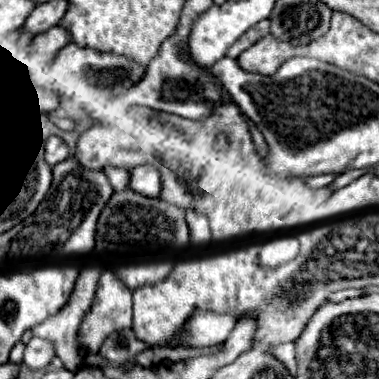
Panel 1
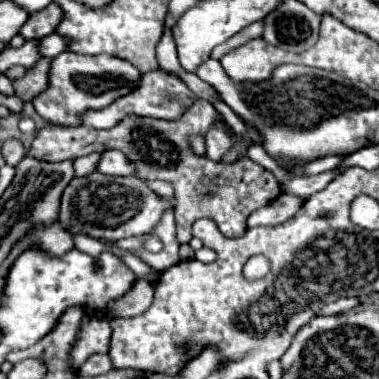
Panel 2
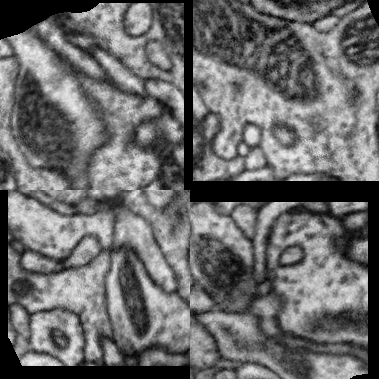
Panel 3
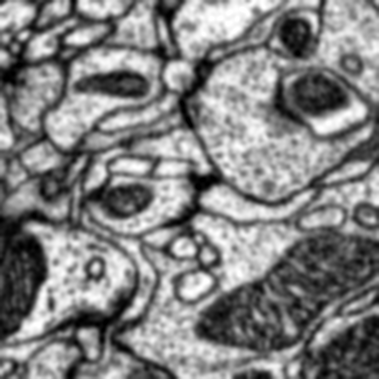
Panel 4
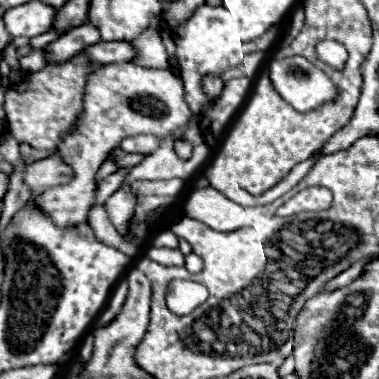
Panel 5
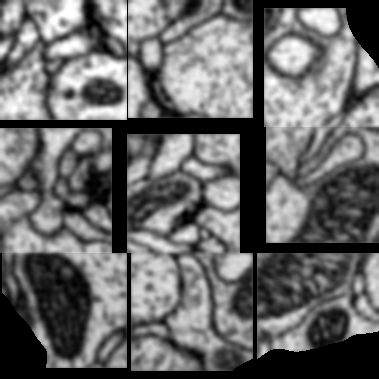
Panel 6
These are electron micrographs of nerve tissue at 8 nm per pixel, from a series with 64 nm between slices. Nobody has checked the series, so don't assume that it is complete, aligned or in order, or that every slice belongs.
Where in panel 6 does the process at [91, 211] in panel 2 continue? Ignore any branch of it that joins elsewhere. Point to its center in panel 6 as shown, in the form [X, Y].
[162, 206]

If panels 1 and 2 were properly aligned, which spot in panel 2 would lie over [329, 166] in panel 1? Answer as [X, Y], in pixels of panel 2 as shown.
[320, 157]

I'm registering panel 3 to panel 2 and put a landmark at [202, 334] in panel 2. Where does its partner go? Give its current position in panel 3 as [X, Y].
[324, 115]

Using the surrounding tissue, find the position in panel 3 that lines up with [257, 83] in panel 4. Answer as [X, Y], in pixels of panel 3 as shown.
[54, 179]

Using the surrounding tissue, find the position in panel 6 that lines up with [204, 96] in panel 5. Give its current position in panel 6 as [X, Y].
[151, 66]

